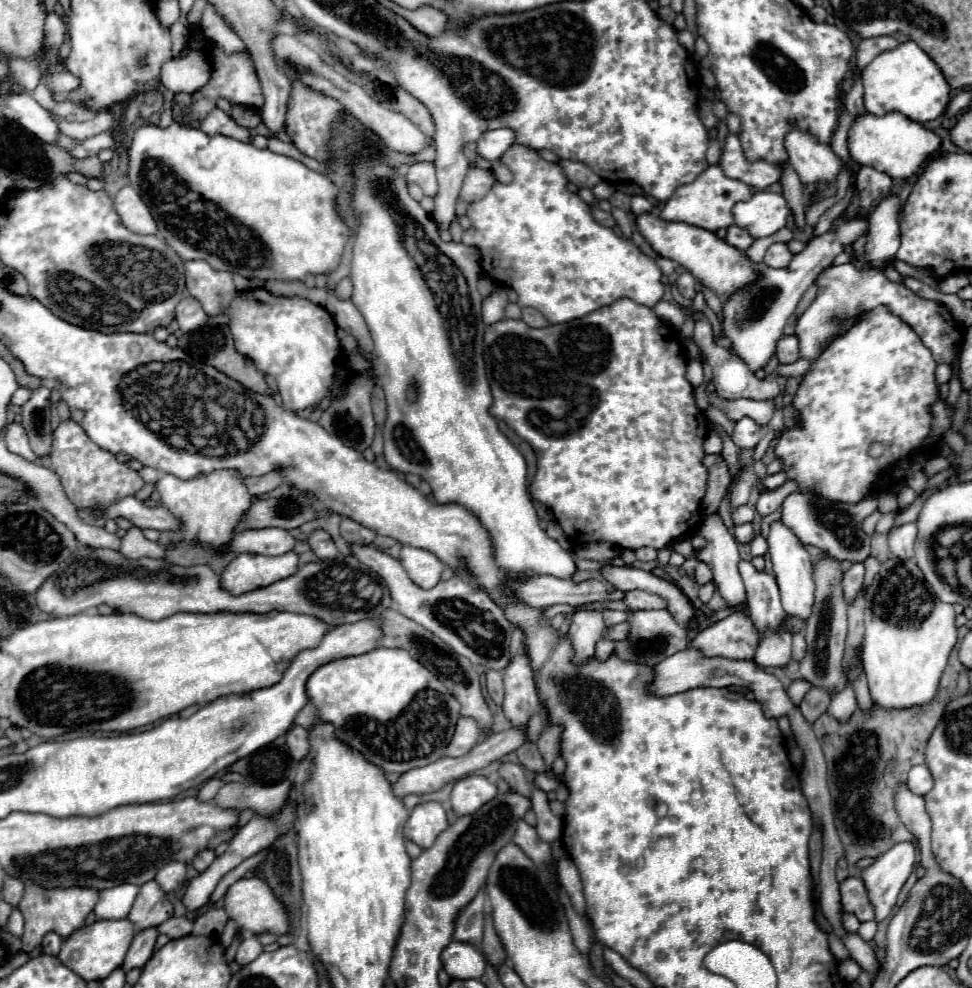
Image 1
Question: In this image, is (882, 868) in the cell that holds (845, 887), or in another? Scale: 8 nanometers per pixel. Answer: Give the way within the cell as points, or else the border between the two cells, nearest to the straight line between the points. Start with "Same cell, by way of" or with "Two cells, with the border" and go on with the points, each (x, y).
Two cells, with the border (859, 875), (862, 877), (862, 880), (866, 885), (866, 890), (868, 891), (870, 902), (874, 907), (875, 921)

